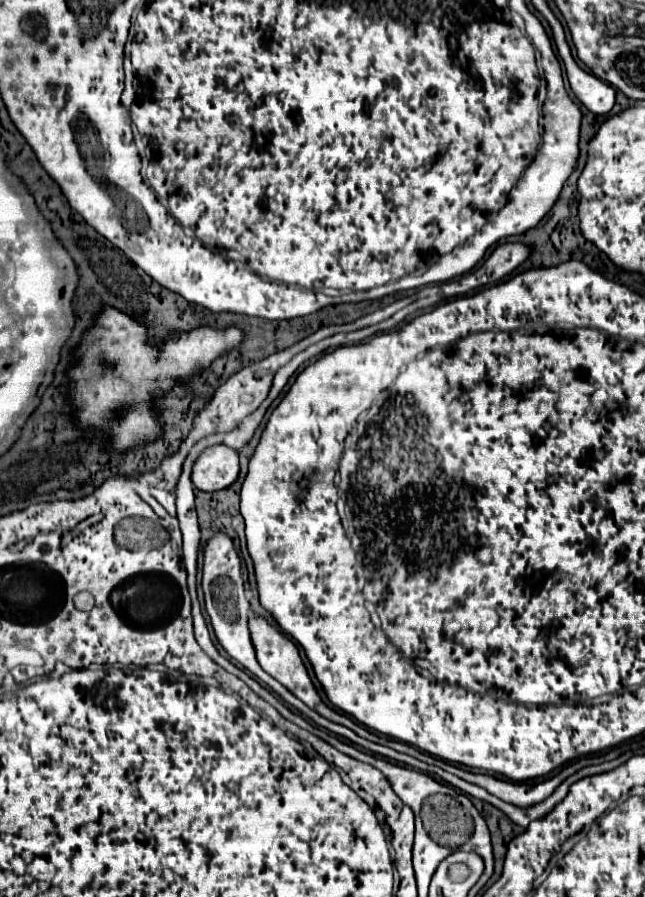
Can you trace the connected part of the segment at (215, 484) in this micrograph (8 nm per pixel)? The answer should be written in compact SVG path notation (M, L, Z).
M211 446L197 458L191 480L195 488L203 492L213 492L233 484L237 480L237 474L239 474L237 452L227 446Z

